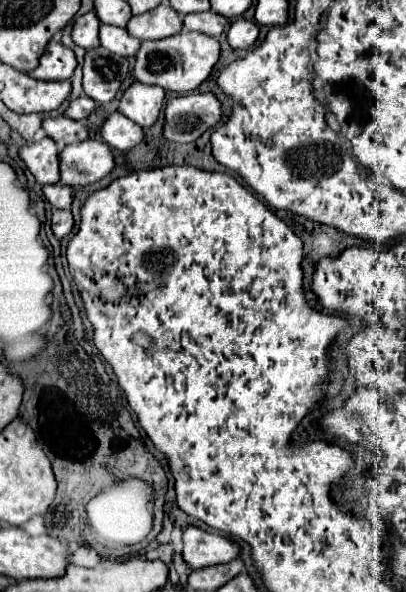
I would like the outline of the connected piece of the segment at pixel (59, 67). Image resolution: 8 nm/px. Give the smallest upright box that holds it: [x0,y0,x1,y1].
[30,41,76,81]

